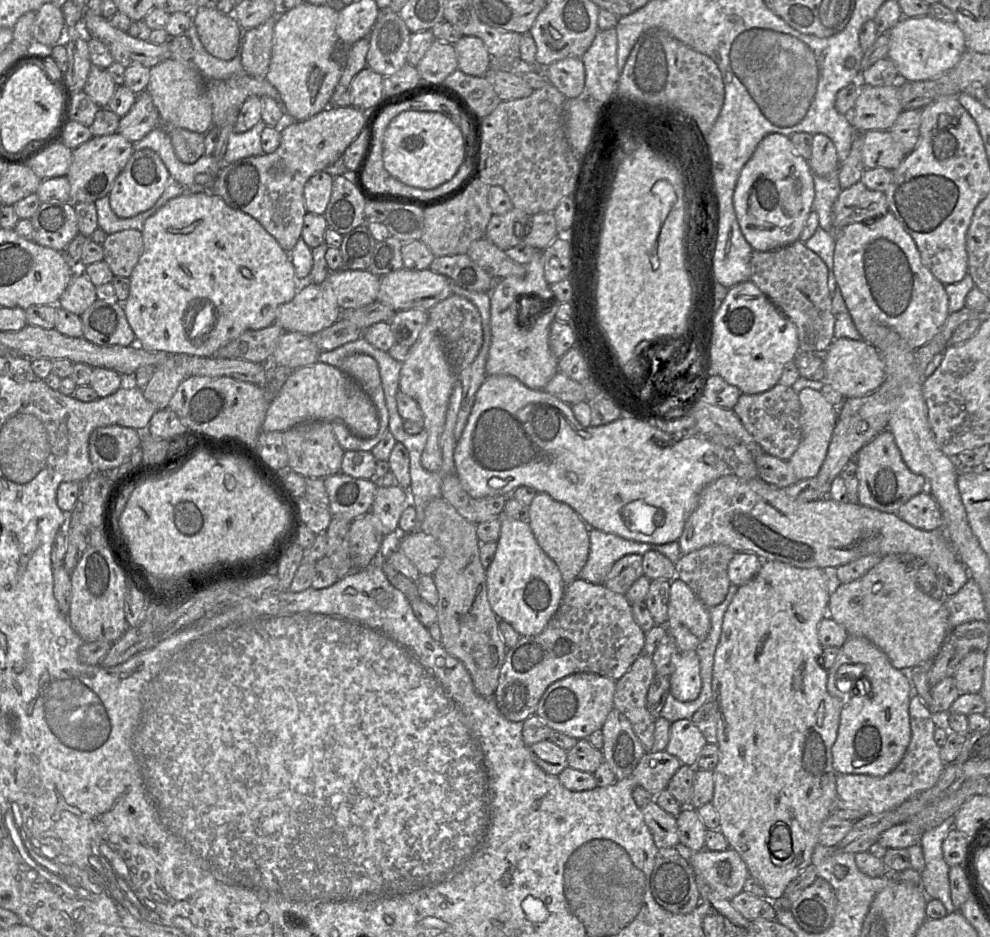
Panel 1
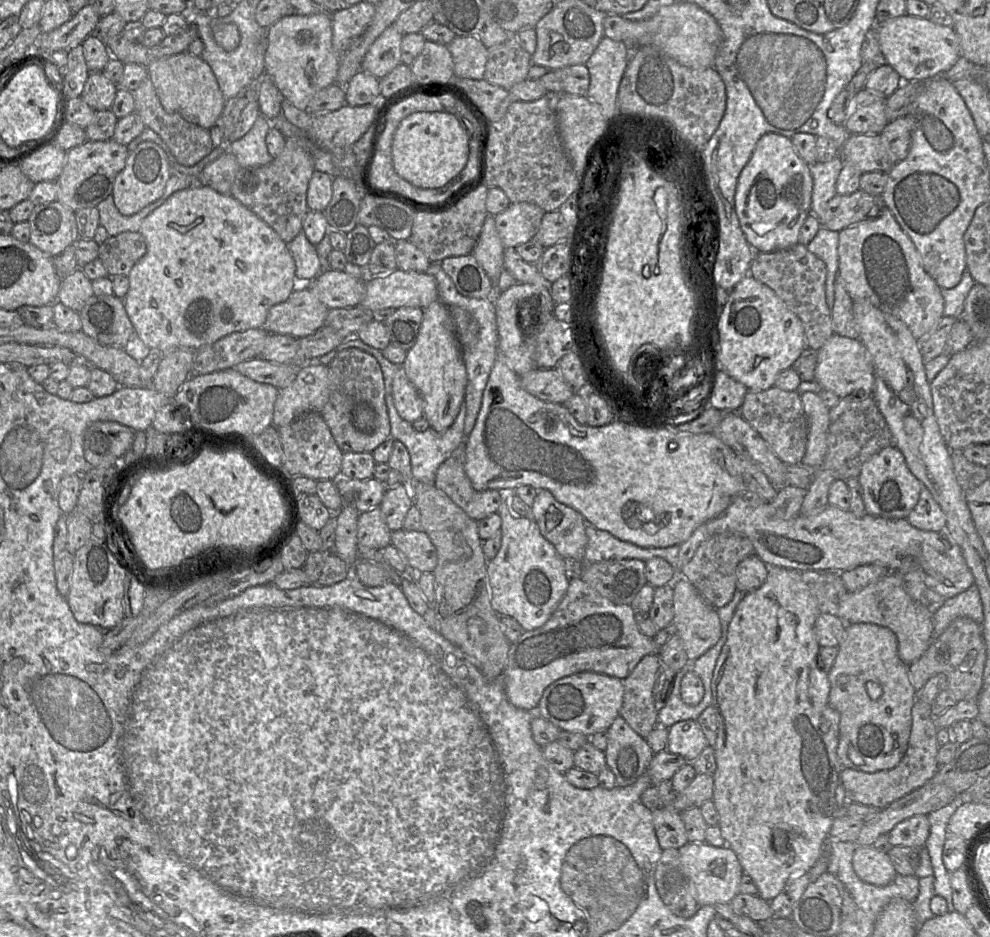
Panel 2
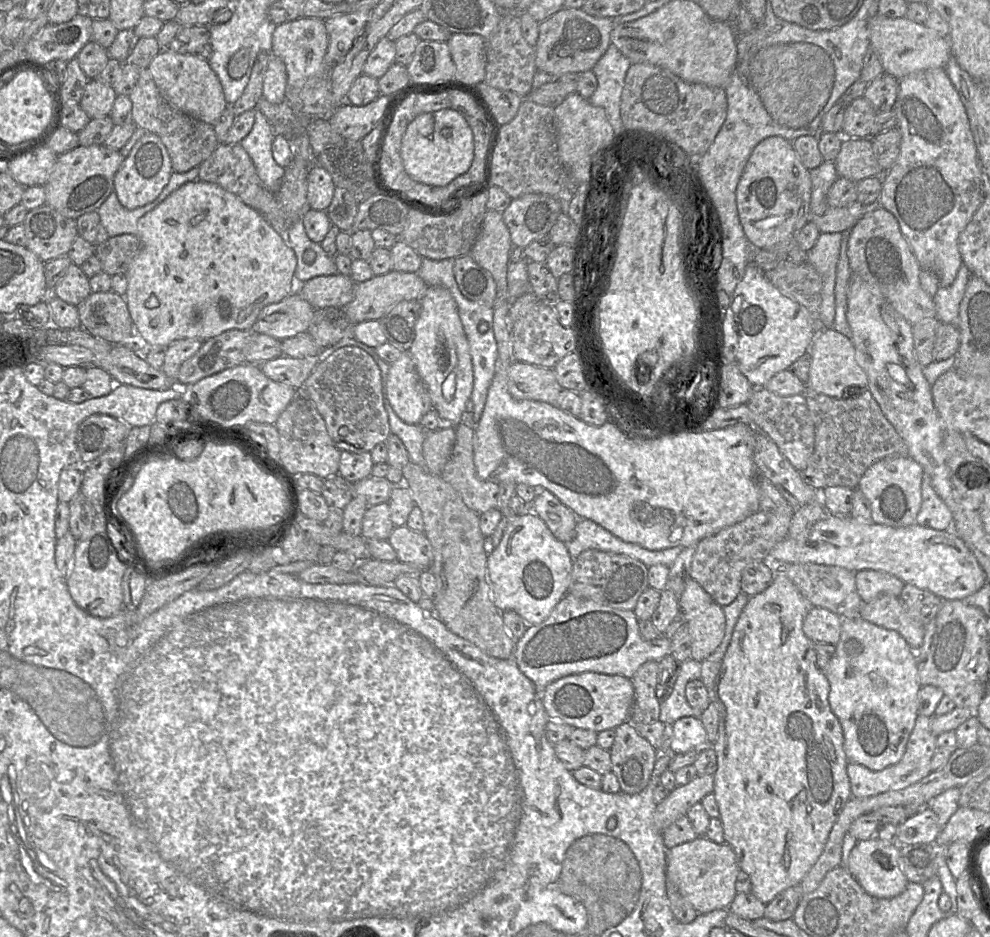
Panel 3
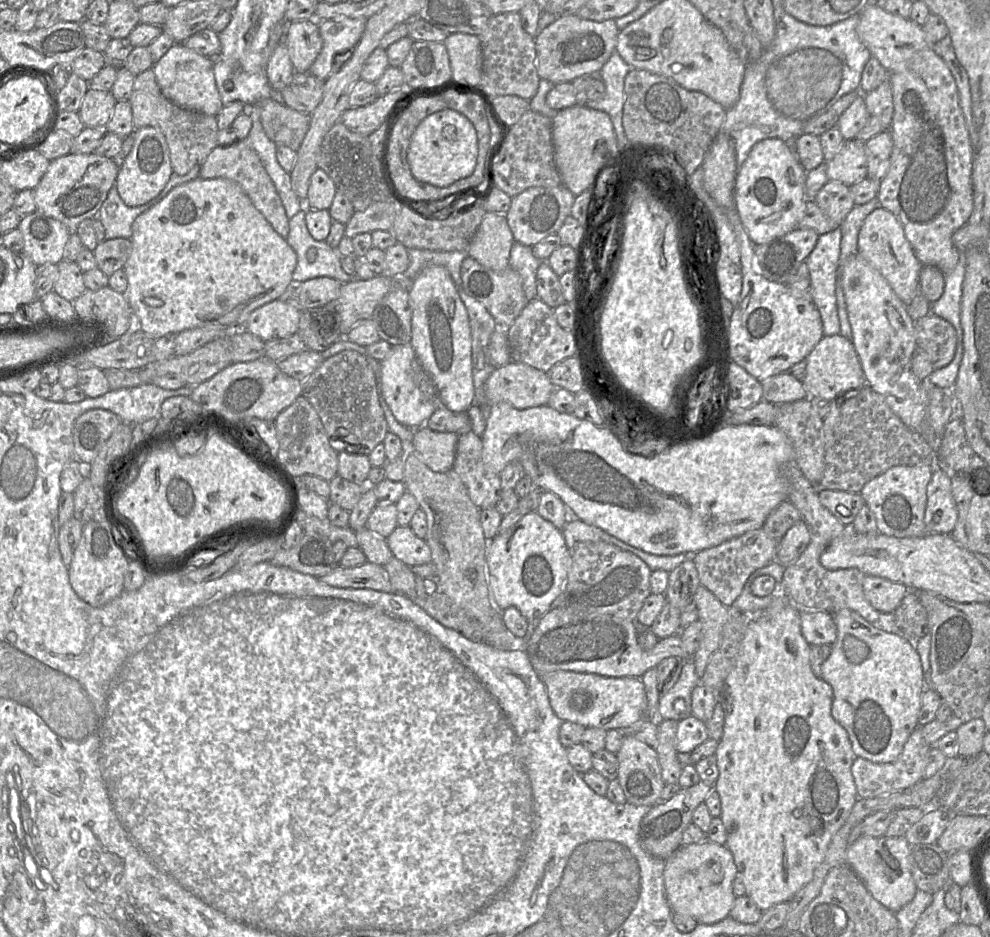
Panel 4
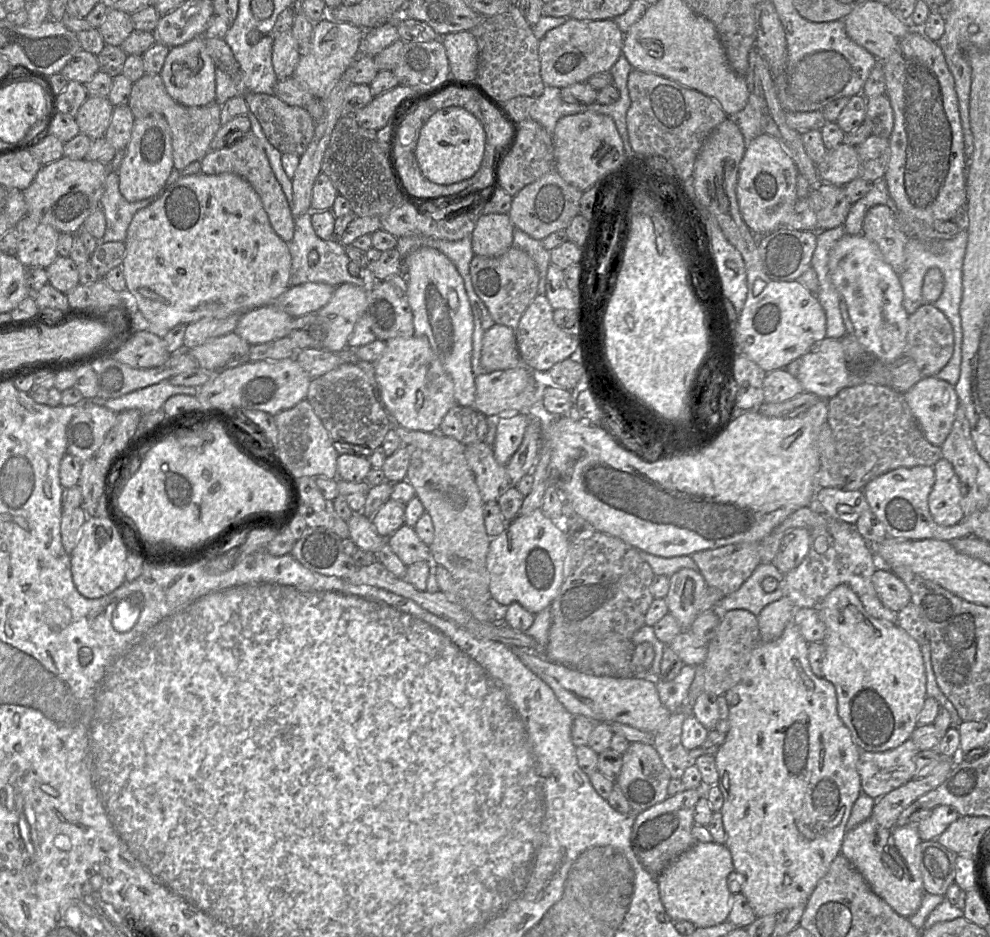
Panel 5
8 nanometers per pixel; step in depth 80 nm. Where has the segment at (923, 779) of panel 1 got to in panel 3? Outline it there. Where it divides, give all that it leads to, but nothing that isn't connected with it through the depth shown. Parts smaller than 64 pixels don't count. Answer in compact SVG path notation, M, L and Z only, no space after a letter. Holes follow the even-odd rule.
M918 715L900 761L880 771L870 770L861 764L849 762L847 774L851 785L851 797L864 798L887 791L901 790L929 775L932 772L931 759L937 748L936 737L931 730L931 717Z

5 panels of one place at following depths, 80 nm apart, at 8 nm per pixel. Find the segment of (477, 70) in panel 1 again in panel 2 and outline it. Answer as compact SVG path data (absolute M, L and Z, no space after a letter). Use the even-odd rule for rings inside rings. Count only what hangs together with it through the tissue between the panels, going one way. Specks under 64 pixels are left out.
M458 36L447 44L454 62L454 75L474 80L484 79L488 51L476 37Z

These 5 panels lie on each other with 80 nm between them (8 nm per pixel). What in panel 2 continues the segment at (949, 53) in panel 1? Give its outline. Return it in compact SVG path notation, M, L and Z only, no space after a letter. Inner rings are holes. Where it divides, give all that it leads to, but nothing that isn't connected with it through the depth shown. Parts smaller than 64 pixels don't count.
M905 14L875 24L874 28L886 63L895 69L903 82L924 82L942 76L960 57L959 39L953 26Z

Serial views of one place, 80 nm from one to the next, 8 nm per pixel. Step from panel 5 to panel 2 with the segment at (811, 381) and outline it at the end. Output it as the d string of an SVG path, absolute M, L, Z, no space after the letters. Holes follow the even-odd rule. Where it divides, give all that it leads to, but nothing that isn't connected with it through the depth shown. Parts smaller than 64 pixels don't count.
M835 333L818 350L815 379L824 389L834 392L841 399L849 396L866 399L872 394L875 382L872 361L862 342Z

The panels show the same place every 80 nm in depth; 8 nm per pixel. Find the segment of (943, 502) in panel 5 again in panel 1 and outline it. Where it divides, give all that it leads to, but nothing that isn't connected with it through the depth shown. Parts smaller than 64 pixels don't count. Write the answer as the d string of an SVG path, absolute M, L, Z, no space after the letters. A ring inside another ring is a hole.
M921 491L904 503L896 515L909 525L924 531L942 528L940 508L928 491Z

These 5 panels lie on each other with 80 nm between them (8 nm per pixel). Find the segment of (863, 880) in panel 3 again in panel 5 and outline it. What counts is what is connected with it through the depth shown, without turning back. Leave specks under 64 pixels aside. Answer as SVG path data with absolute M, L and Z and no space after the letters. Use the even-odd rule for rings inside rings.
M868 818L848 830L842 843L841 854L862 874L873 892L882 898L896 913L913 916L920 908L926 893L918 866L917 846L922 842L918 823L884 828Z

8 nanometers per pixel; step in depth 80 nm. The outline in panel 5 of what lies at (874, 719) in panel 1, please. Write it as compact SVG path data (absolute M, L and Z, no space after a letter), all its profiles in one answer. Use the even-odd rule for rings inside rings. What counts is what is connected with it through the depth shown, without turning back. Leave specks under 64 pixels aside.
M847 584L837 586L815 608L826 627L822 641L825 645L823 678L836 689L837 712L849 728L854 743L861 751L867 752L883 752L900 746L918 726L918 715L927 697L921 645L898 625L868 614L857 594Z

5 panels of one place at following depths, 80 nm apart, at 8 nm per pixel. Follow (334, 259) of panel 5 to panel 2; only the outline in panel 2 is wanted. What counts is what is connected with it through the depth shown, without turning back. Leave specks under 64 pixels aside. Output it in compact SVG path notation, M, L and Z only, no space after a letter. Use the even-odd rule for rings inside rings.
M301 231L288 243L288 249L295 261L297 284L311 283L322 271L315 245Z

